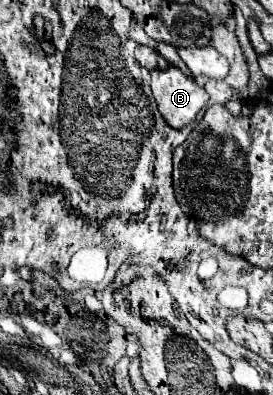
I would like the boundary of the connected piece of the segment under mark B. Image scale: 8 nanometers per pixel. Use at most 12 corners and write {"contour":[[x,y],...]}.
{"contour":[[174,66],[150,74],[162,118],[188,126],[206,90]]}

